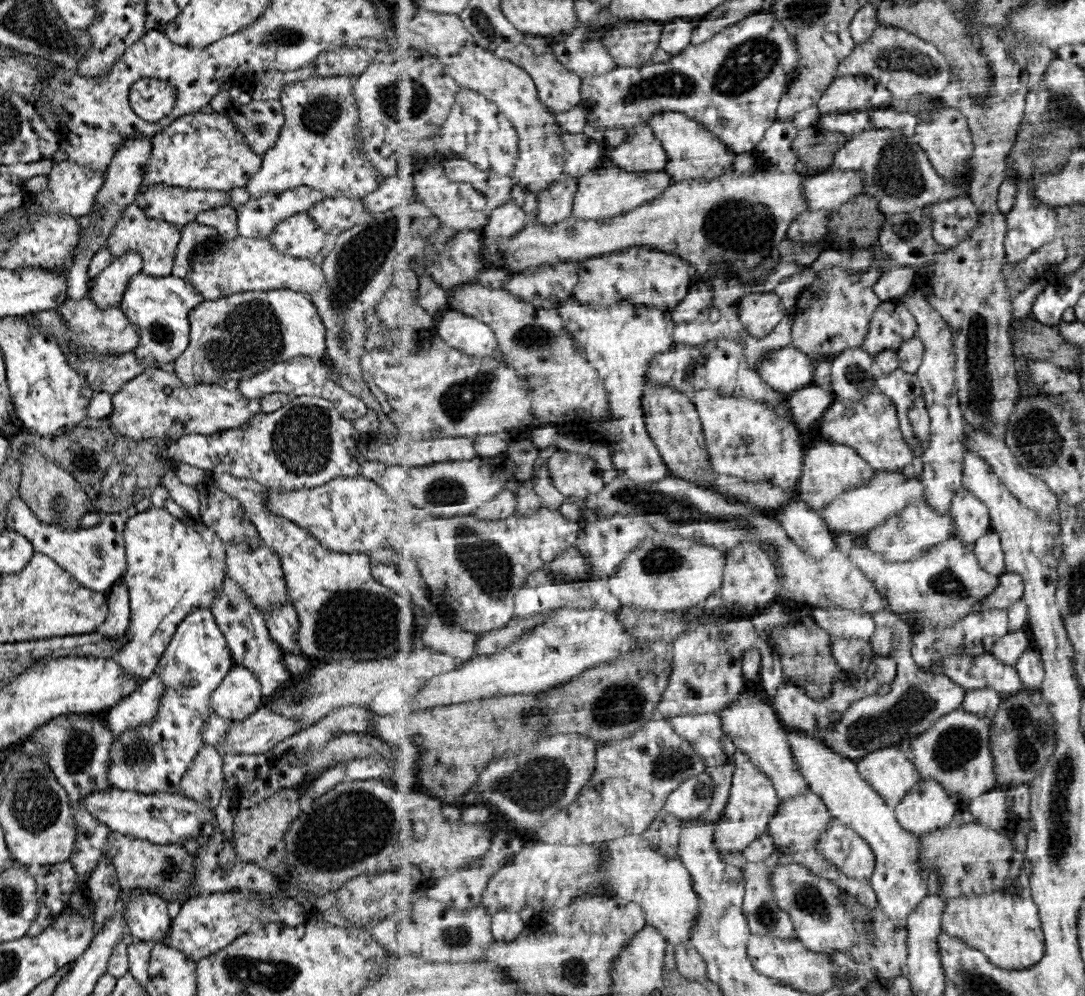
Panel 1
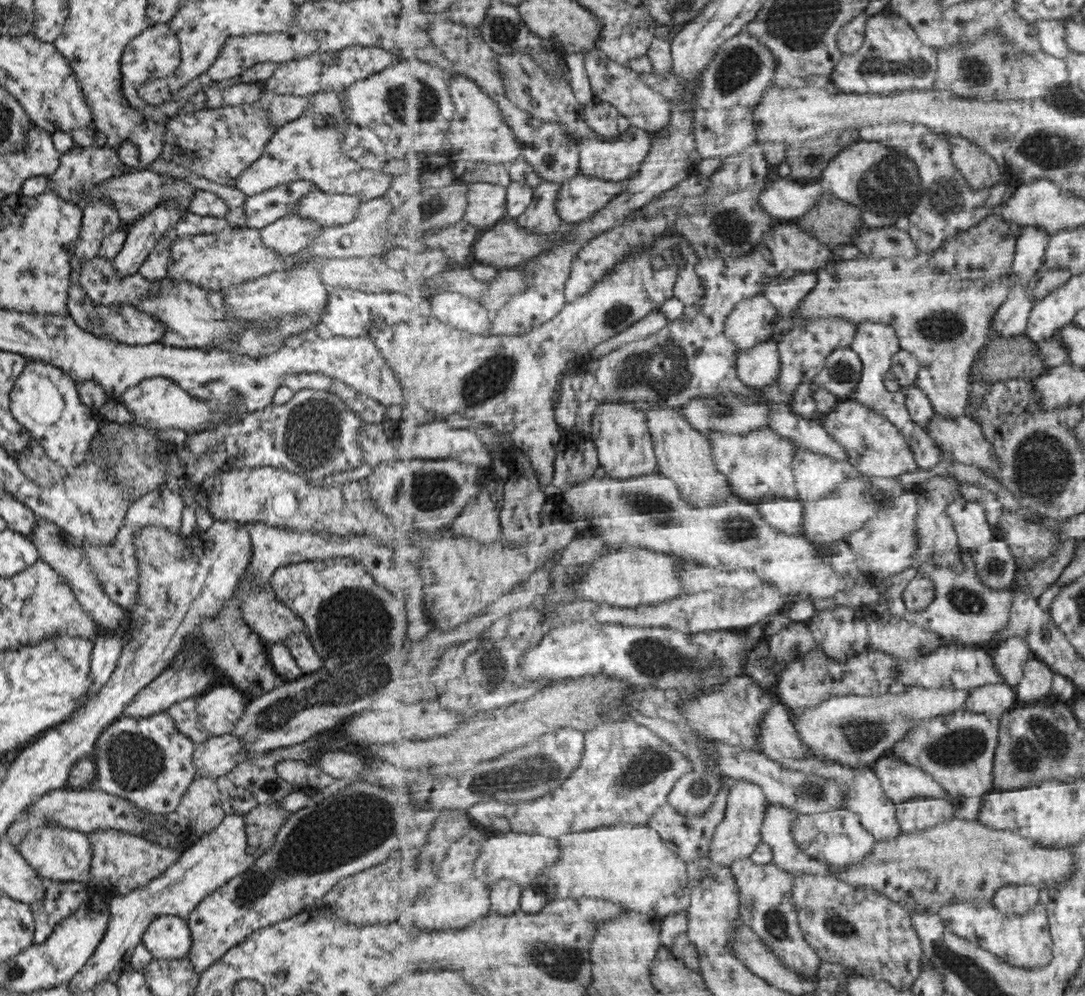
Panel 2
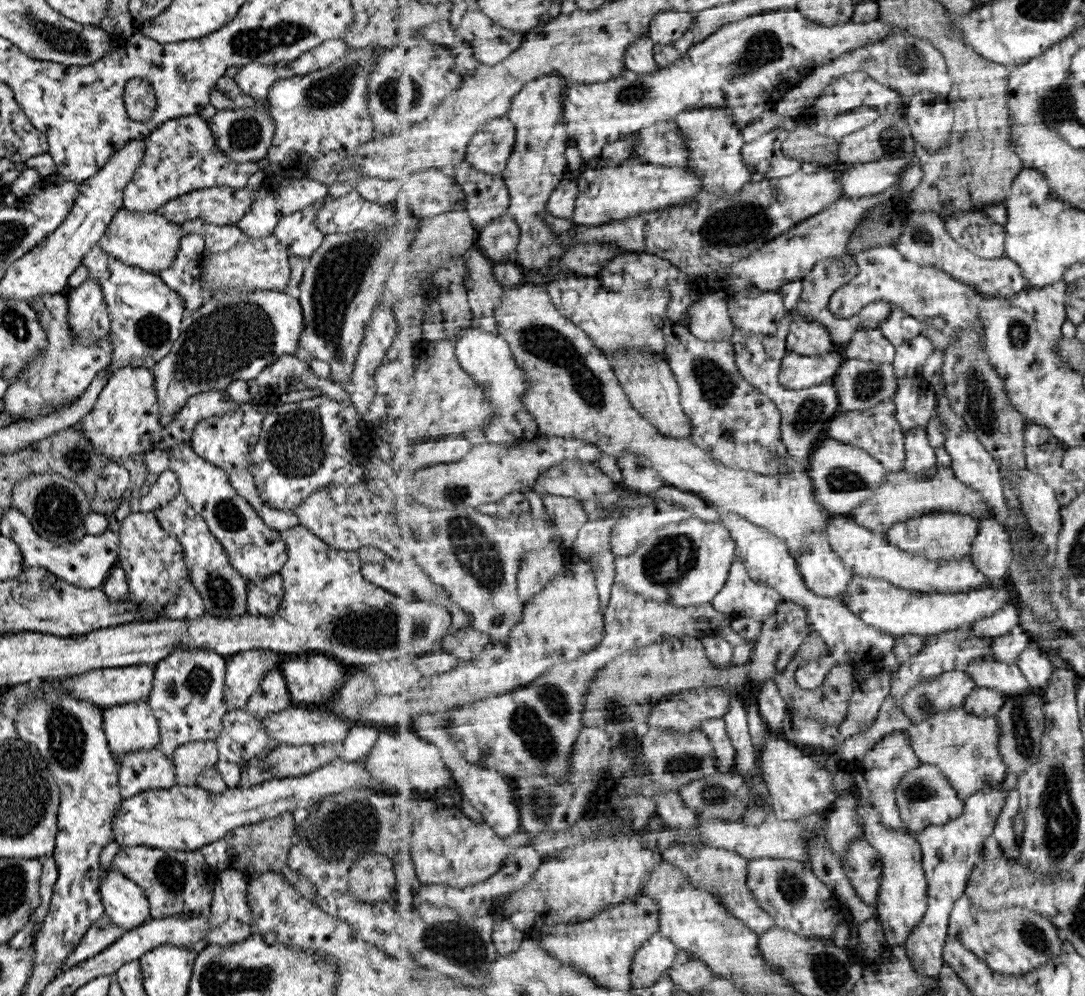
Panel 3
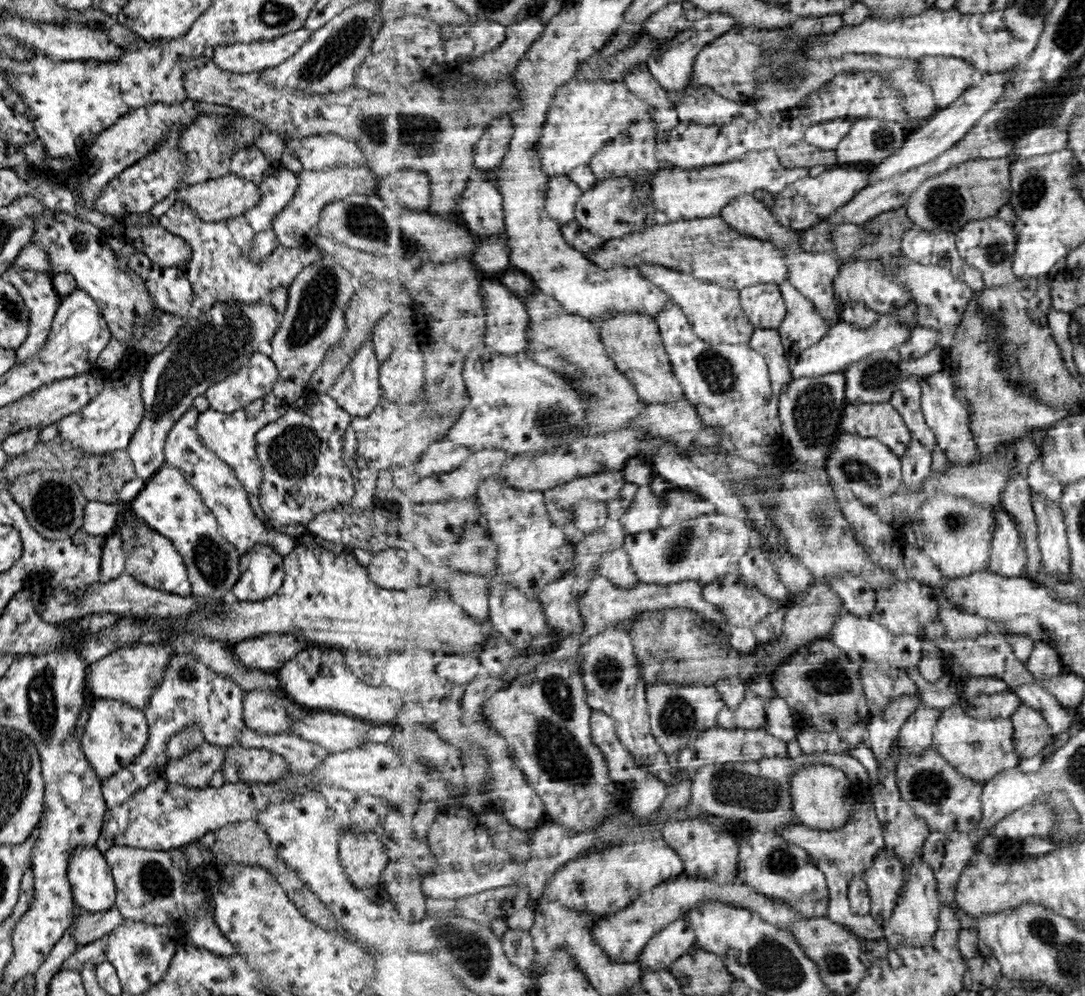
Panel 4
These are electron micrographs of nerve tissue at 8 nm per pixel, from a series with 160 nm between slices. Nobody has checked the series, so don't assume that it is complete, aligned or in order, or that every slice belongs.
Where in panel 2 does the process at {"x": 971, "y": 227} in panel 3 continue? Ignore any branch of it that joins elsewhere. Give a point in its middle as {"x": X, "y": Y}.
{"x": 951, "y": 205}

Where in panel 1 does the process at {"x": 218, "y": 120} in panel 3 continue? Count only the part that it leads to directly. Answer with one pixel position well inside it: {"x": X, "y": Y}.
{"x": 259, "y": 122}

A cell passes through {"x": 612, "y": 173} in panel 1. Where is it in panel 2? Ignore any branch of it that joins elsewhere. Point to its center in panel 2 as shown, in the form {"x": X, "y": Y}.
{"x": 583, "y": 197}

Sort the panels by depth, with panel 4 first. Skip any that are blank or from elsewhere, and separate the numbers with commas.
4, 3, 1, 2

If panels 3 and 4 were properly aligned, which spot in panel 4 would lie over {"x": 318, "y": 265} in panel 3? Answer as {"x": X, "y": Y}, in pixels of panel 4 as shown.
{"x": 312, "y": 266}

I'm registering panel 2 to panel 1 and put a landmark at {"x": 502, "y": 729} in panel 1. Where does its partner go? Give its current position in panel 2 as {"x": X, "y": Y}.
{"x": 497, "y": 729}

